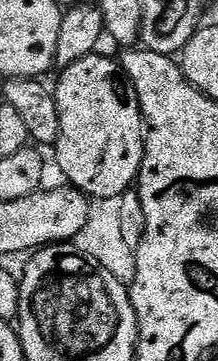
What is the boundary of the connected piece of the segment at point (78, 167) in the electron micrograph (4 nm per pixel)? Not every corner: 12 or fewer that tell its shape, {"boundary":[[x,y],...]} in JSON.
{"boundary":[[118,60],[53,85],[67,185],[94,200],[138,182],[143,112]]}

